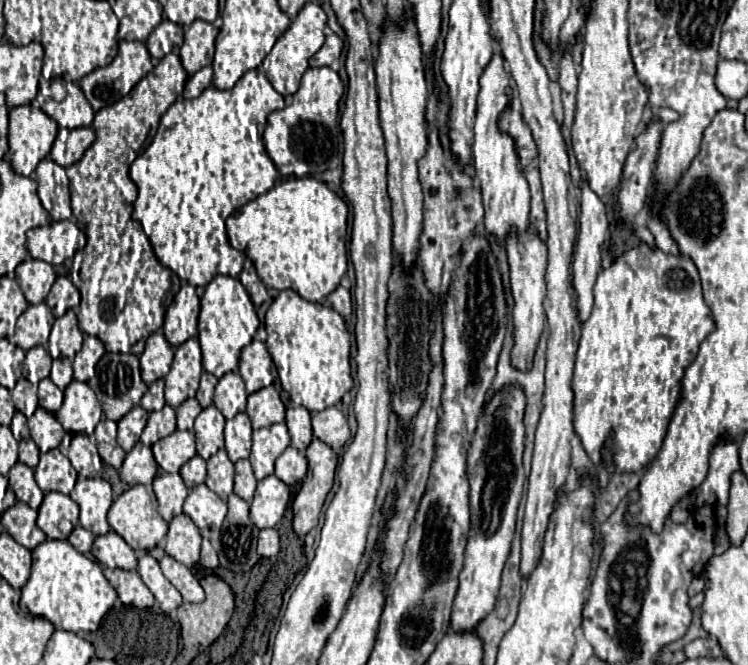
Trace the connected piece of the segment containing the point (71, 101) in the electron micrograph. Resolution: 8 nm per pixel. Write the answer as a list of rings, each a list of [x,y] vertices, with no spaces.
[[[65,82],[65,98],[61,102],[53,100],[51,96],[37,94],[37,102],[45,114],[49,114],[61,128],[81,128],[91,126],[93,110],[91,104],[85,100],[81,88],[75,82]]]

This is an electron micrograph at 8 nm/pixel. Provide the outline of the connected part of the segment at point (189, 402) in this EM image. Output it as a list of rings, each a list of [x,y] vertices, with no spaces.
[[[187,398],[179,408],[177,408],[177,430],[193,430],[193,422],[199,416],[201,406],[195,398]]]

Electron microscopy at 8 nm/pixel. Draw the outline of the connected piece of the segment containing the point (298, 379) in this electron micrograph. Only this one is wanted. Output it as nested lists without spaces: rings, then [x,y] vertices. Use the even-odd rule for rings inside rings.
[[[283,290],[265,314],[265,330],[265,346],[275,362],[281,386],[293,402],[299,402],[309,412],[319,412],[337,404],[351,390],[351,340],[345,320],[333,308],[307,302],[293,290]]]

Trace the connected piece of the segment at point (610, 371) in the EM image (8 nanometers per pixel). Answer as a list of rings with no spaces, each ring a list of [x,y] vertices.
[[[639,244],[635,248],[629,248],[625,254],[617,256],[609,268],[599,272],[597,282],[595,282],[595,304],[593,304],[589,320],[585,320],[581,324],[581,328],[583,328],[583,334],[579,340],[579,350],[577,350],[577,360],[575,360],[575,376],[573,376],[573,392],[575,392],[575,420],[573,420],[573,424],[575,424],[575,432],[581,436],[581,442],[587,450],[591,462],[595,466],[603,466],[601,448],[603,448],[603,442],[607,440],[609,432],[613,430],[615,432],[613,462],[617,466],[617,472],[639,472],[661,450],[663,438],[665,438],[667,428],[669,428],[669,420],[673,416],[673,404],[677,404],[677,388],[681,388],[681,372],[685,372],[685,368],[693,362],[693,356],[697,356],[697,348],[699,348],[701,340],[705,340],[705,336],[715,330],[713,314],[711,314],[709,306],[703,302],[701,282],[699,282],[699,274],[697,274],[693,260],[685,254],[667,254],[659,248],[651,248],[649,244]]]

